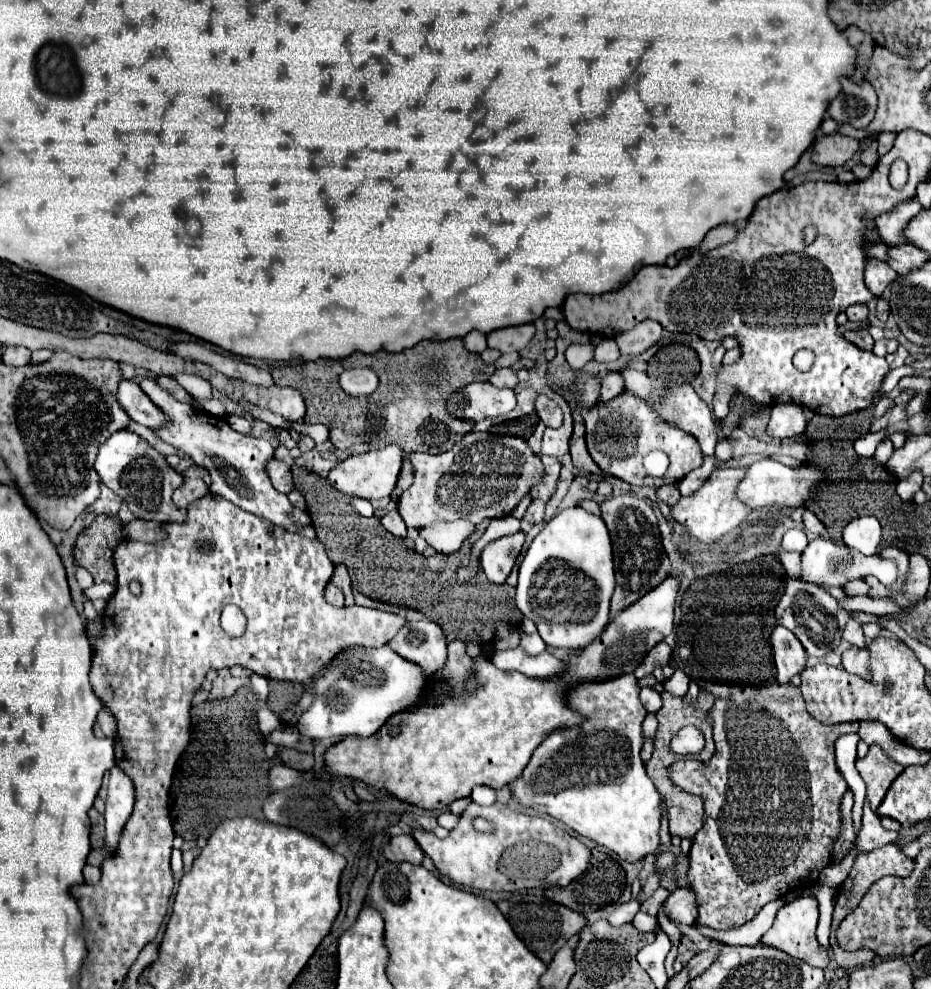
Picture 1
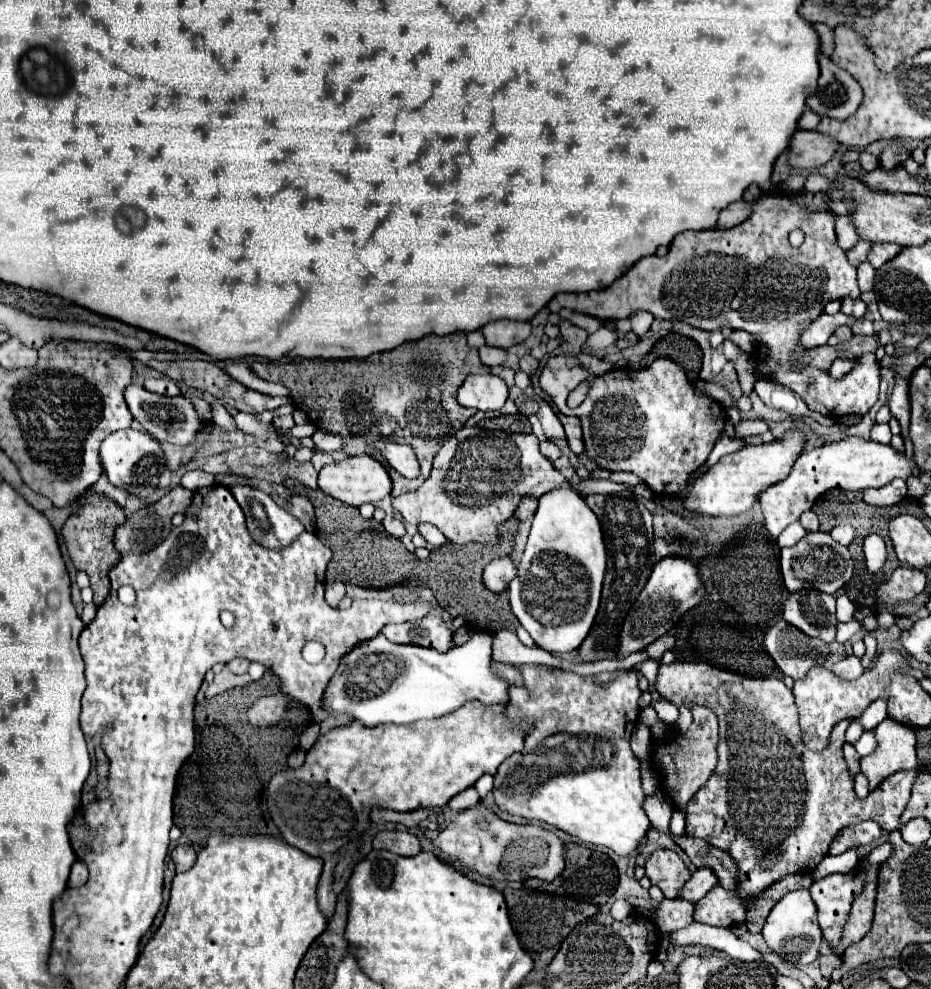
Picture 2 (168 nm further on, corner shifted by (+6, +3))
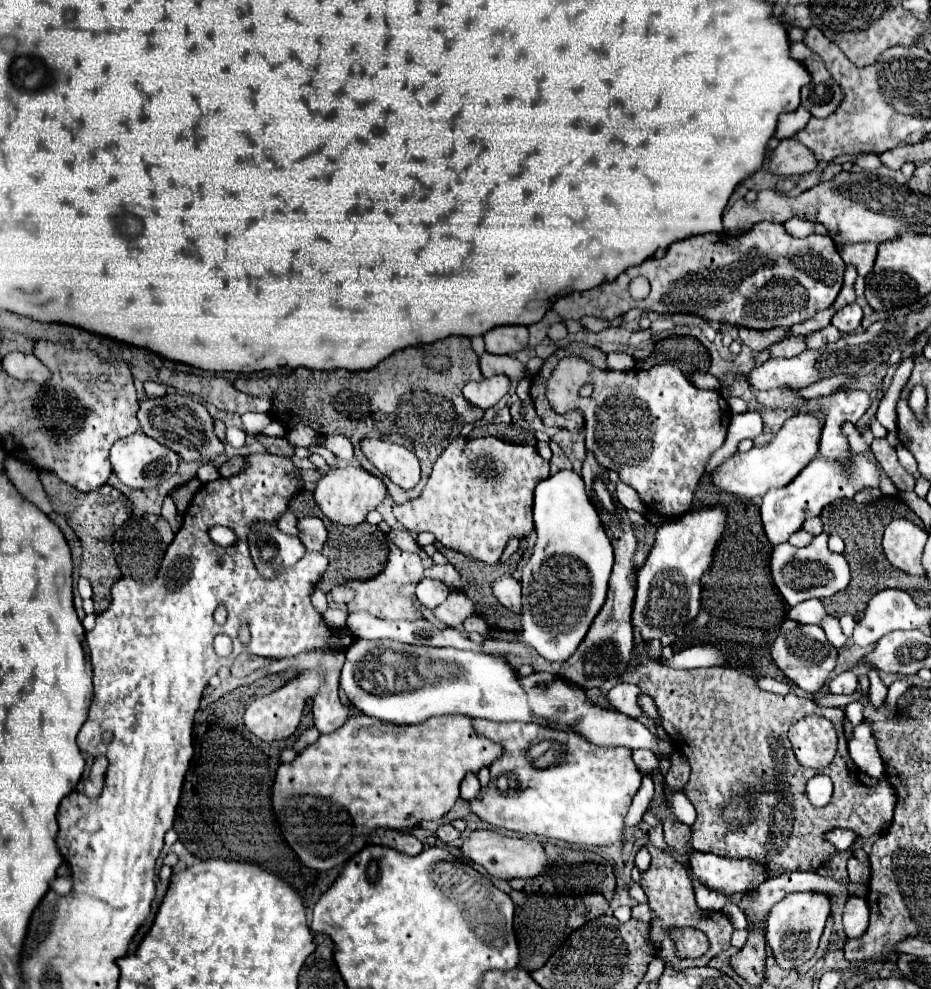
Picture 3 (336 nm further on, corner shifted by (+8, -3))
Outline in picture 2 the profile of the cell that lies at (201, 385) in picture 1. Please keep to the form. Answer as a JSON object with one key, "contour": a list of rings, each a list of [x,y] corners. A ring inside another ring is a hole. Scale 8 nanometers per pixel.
{"contour":[[[218,400],[210,402],[210,410],[212,410],[212,422],[214,422],[214,424],[218,424],[218,426],[224,428],[224,430],[232,430],[232,428],[234,428],[232,416],[228,414],[228,410],[226,410]]]}

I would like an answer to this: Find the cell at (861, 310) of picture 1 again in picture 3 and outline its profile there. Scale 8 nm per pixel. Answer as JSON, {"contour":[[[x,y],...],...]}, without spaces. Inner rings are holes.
{"contour":[[[850,304],[840,308],[834,316],[832,316],[832,324],[842,332],[842,334],[852,334],[860,328],[862,322],[862,308],[858,304]]]}

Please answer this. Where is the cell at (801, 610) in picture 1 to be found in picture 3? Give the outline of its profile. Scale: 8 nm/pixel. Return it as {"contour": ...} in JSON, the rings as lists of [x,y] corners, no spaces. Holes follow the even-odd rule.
{"contour":[[[816,598],[800,602],[798,606],[794,606],[788,612],[788,618],[796,620],[796,622],[802,622],[802,624],[820,624],[824,616],[826,616],[826,610],[824,610],[822,602],[816,600]]]}

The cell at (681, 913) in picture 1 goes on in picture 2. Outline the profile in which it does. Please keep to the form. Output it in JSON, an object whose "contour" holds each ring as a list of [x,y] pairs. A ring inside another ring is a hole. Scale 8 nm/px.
{"contour":[[[698,868],[692,878],[684,884],[684,888],[680,890],[680,898],[688,900],[688,902],[698,902],[700,898],[704,898],[708,894],[708,890],[716,884],[716,876],[712,874],[710,868]]]}

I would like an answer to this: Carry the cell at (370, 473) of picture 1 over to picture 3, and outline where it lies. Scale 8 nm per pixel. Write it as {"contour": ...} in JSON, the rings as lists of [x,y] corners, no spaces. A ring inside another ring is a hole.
{"contour":[[[346,466],[346,468],[334,468],[324,474],[324,478],[316,484],[314,498],[320,510],[328,520],[340,526],[356,526],[366,520],[366,514],[370,510],[376,510],[378,504],[386,496],[386,486],[380,478],[366,472],[362,466]]]}

